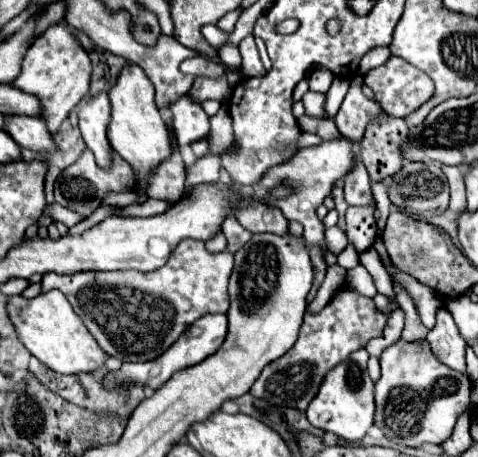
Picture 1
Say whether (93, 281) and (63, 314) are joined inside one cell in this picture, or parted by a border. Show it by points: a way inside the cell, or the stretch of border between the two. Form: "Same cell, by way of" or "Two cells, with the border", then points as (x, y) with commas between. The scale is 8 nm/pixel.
Two cells, with the border (59, 290), (64, 293), (69, 305), (72, 306), (77, 317), (80, 317), (80, 320), (83, 322)

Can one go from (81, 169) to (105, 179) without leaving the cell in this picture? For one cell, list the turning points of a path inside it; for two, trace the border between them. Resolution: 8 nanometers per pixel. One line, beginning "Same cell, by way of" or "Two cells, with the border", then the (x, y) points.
Same cell, by way of (91, 175)

